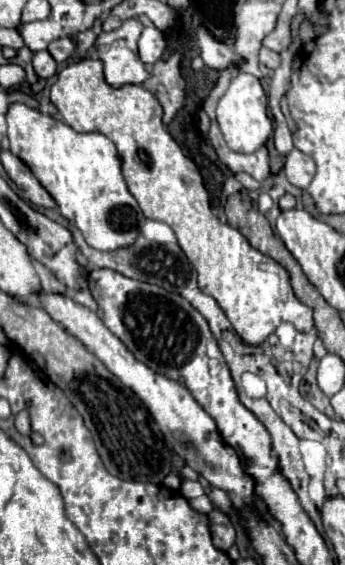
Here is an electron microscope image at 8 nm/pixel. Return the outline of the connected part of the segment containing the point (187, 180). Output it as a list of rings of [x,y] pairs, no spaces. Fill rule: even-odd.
[[[82,60],[76,64],[68,64],[58,73],[50,90],[50,100],[58,108],[64,122],[76,132],[100,132],[116,144],[116,150],[122,158],[124,180],[128,184],[130,194],[140,204],[140,210],[144,212],[146,218],[166,222],[174,230],[182,252],[198,272],[198,288],[218,302],[218,306],[228,316],[234,332],[242,338],[244,344],[252,344],[252,346],[262,344],[278,328],[280,322],[290,322],[298,332],[308,332],[314,328],[312,308],[302,304],[294,295],[286,268],[272,258],[260,254],[258,250],[254,250],[236,228],[222,224],[214,216],[208,192],[202,184],[202,176],[196,164],[182,152],[182,148],[174,142],[174,138],[166,132],[162,124],[162,106],[158,104],[154,94],[150,94],[142,86],[112,88],[104,82],[100,60]]]

